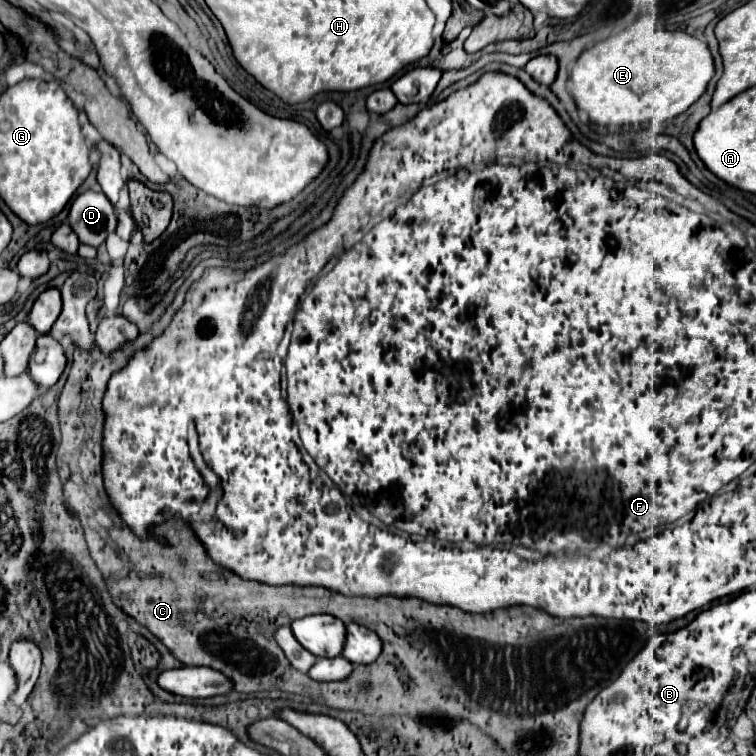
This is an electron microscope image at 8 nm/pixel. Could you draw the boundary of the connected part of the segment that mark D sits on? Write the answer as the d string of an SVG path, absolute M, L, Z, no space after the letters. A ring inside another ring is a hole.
M87 190L75 198L69 210L69 226L81 244L99 248L117 228L117 214L103 192Z

